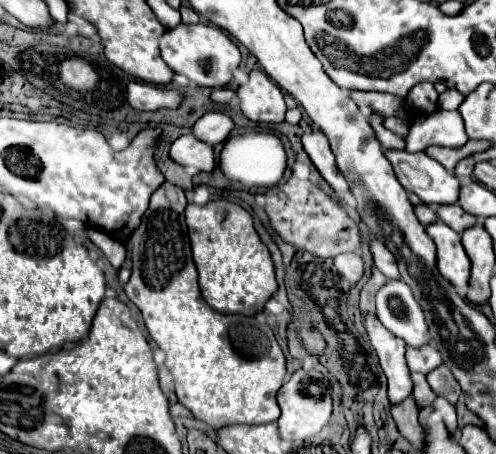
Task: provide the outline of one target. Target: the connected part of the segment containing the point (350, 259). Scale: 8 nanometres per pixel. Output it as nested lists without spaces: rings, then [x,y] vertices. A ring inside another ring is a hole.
[[[339,254],[333,258],[337,272],[345,276],[349,282],[357,282],[363,276],[363,260],[359,254]]]

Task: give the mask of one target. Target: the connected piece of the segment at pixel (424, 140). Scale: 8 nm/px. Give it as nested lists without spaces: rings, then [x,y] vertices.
[[[437,108],[435,112],[415,112],[405,138],[409,152],[423,152],[427,146],[463,146],[467,142],[461,114]]]

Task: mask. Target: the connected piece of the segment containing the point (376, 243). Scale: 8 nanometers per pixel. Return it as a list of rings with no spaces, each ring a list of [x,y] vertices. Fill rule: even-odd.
[[[371,238],[369,248],[371,248],[371,254],[373,254],[375,266],[377,266],[389,280],[391,280],[391,278],[399,278],[399,270],[397,270],[395,256],[385,248],[385,244],[381,244],[381,240],[377,240],[377,238]]]

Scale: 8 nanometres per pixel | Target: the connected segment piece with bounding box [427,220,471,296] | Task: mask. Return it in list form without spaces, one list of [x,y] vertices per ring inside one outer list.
[[[441,220],[427,226],[427,234],[433,238],[437,246],[437,268],[439,272],[451,280],[451,284],[457,288],[461,296],[467,294],[469,288],[469,274],[471,274],[471,262],[461,246],[461,236],[451,230]]]

